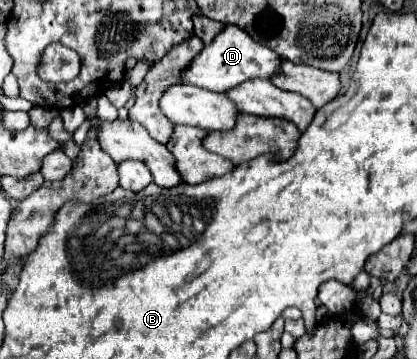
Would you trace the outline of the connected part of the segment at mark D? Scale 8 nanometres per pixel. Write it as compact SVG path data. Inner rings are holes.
M226 25L202 51L188 63L186 69L180 71L180 83L190 83L210 91L224 91L232 89L234 85L254 79L254 77L272 77L278 73L278 55L272 53L268 47L258 45L244 29L236 25Z

